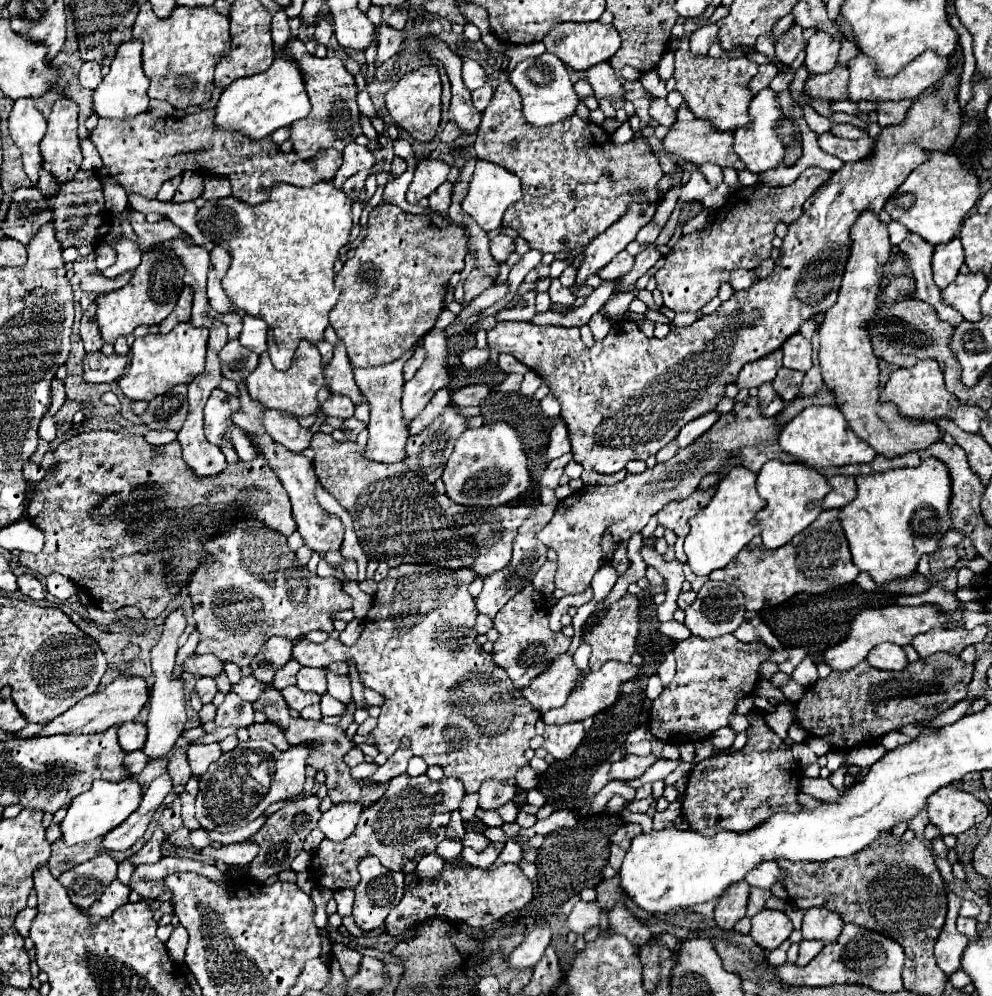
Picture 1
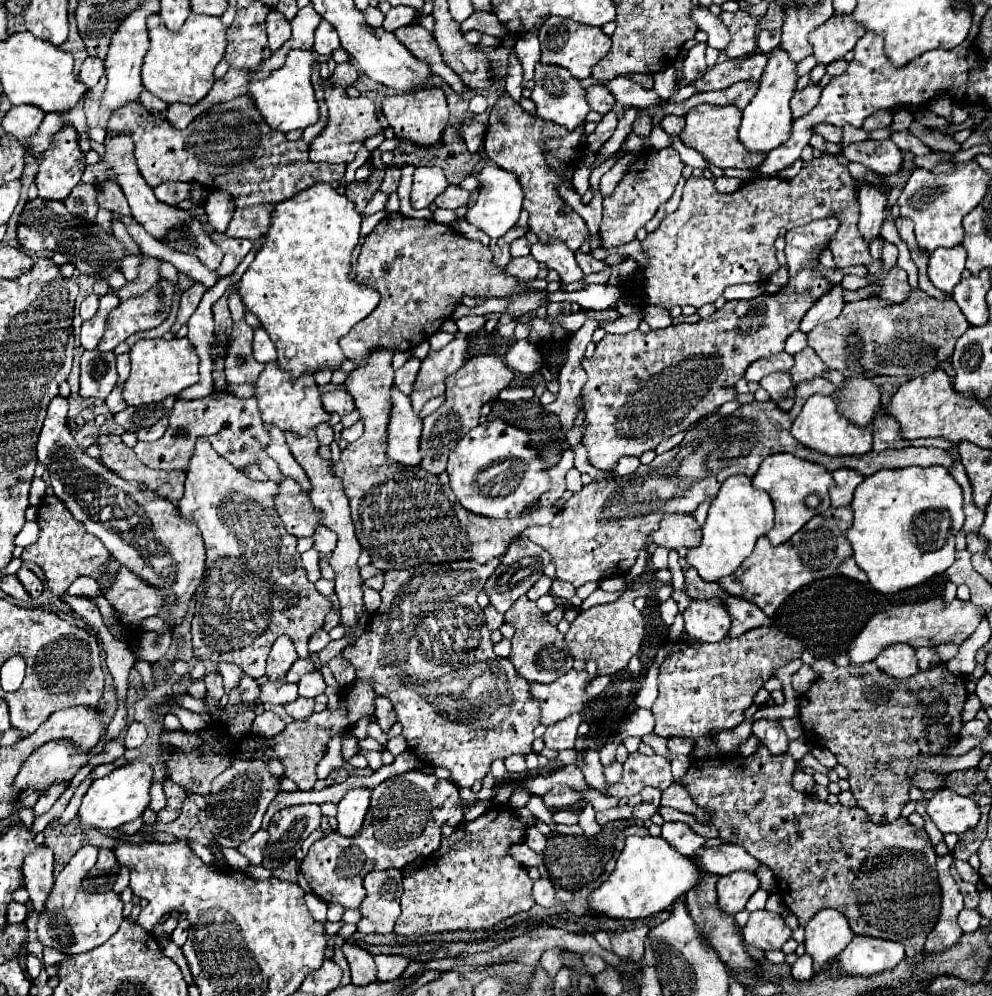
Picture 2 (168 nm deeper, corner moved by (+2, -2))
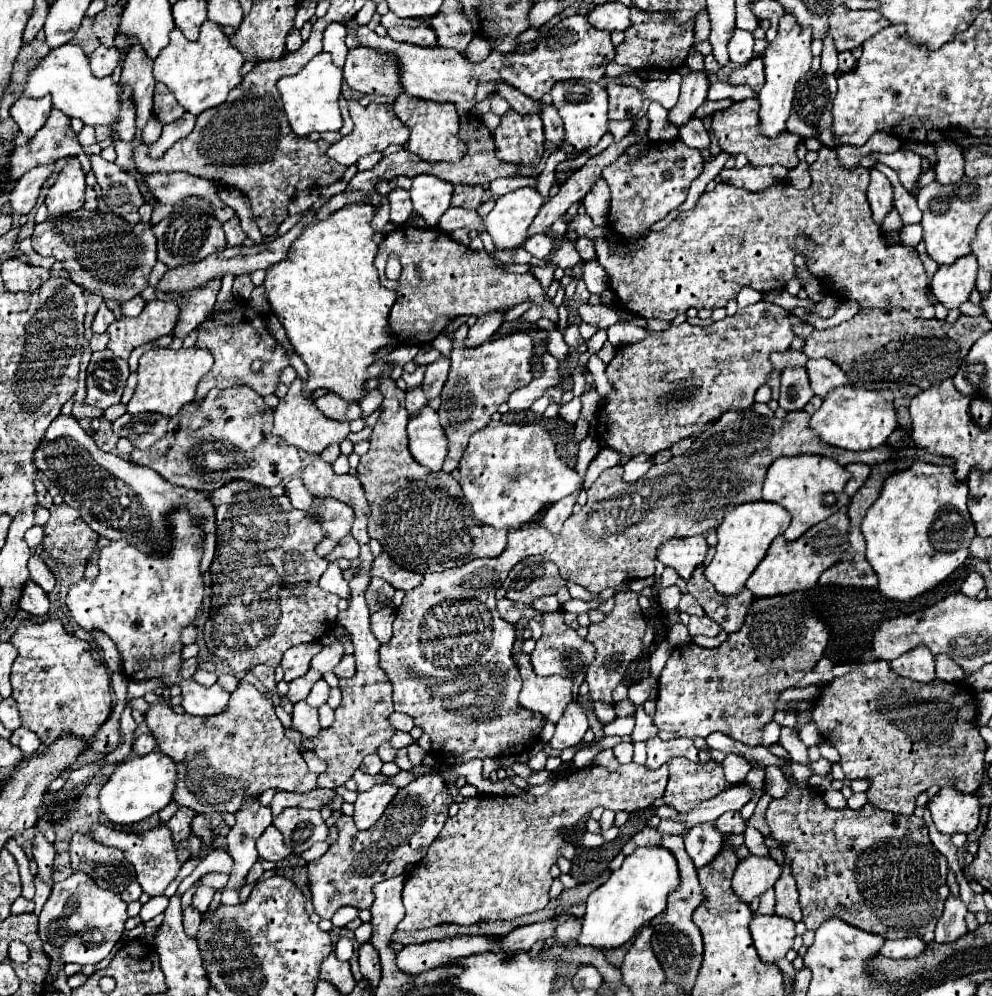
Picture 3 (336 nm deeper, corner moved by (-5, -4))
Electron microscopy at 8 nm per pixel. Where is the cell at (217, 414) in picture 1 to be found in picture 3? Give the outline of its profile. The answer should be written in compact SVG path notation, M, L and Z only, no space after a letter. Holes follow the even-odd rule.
M222 382L220 386L216 386L214 390L210 390L210 392L208 392L208 396L206 396L202 402L188 402L188 404L184 404L184 406L182 406L182 412L178 412L176 416L172 416L172 418L170 418L170 424L168 424L168 434L166 434L160 442L156 442L156 446L150 446L148 450L134 450L134 452L130 454L130 460L132 460L134 464L148 466L148 468L156 470L156 472L158 472L162 478L166 478L170 484L184 486L184 488L196 488L196 490L202 490L202 492L212 492L212 490L220 488L222 484L228 484L228 482L230 482L230 478L242 478L242 480L256 482L256 484L262 484L262 486L266 486L266 488L272 488L272 486L276 486L276 484L280 484L280 482L285 482L289 479L297 477L302 469L302 458L300 458L298 450L296 450L294 446L288 446L288 444L286 444L280 436L274 436L274 434L272 434L272 410L264 404L262 396L258 396L254 390L248 390L246 386L236 386L236 384L232 384L232 382ZM204 444L210 444L214 450L220 450L220 456L222 456L220 470L216 470L216 472L206 472L206 470L202 470L202 466L198 464L198 458L200 458L200 454L202 454L202 446L204 446Z

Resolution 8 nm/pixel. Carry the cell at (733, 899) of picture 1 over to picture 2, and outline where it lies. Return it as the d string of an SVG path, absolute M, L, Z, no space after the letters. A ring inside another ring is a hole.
M733 872L721 876L717 882L721 910L735 916L745 908L755 890L759 890L759 878L753 872Z

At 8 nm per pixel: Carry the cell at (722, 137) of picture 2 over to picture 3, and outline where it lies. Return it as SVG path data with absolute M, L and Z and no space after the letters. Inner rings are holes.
M748 98L742 102L734 102L728 110L712 114L712 132L720 140L722 152L726 152L730 156L744 154L748 158L750 166L756 166L756 168L758 166L774 166L774 164L780 164L786 168L796 168L800 162L796 158L796 144L800 142L800 136L784 132L784 138L780 138L776 142L768 142L768 138L762 138L760 130L756 130L758 108L760 108L760 104L756 102L756 98Z

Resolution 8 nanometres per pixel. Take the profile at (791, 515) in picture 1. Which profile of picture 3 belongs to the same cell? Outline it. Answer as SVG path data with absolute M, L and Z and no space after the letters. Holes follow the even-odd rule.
M784 456L772 462L768 468L764 488L762 488L762 498L768 502L776 502L784 506L792 522L784 532L786 540L796 540L800 538L808 528L814 524L826 520L834 512L838 512L842 506L850 502L850 498L844 494L844 486L848 482L850 474L830 458L820 458L820 456Z

